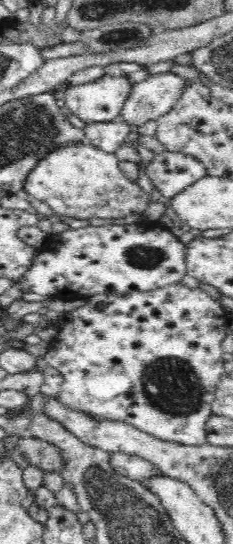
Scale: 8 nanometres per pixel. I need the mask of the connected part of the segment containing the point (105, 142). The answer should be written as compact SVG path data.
M119 117L110 122L86 123L83 128L87 142L107 153L115 153L130 133L130 126Z

